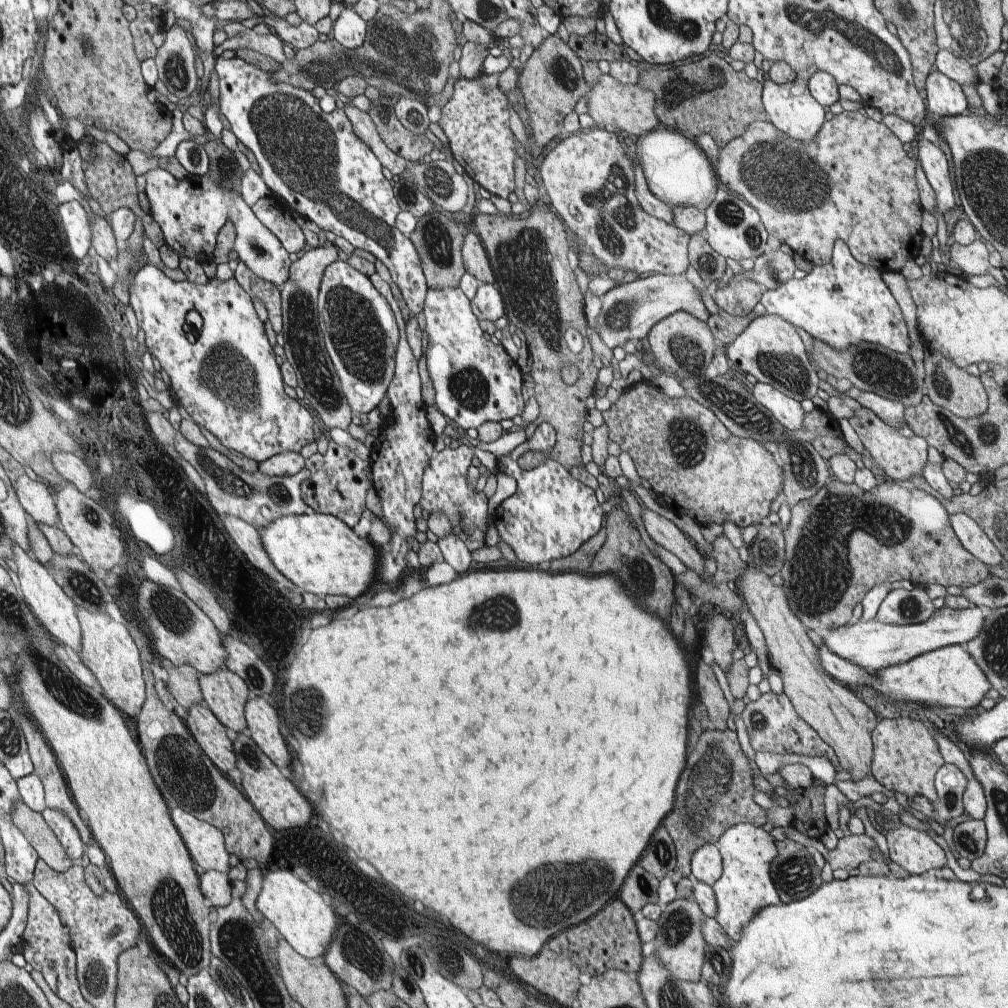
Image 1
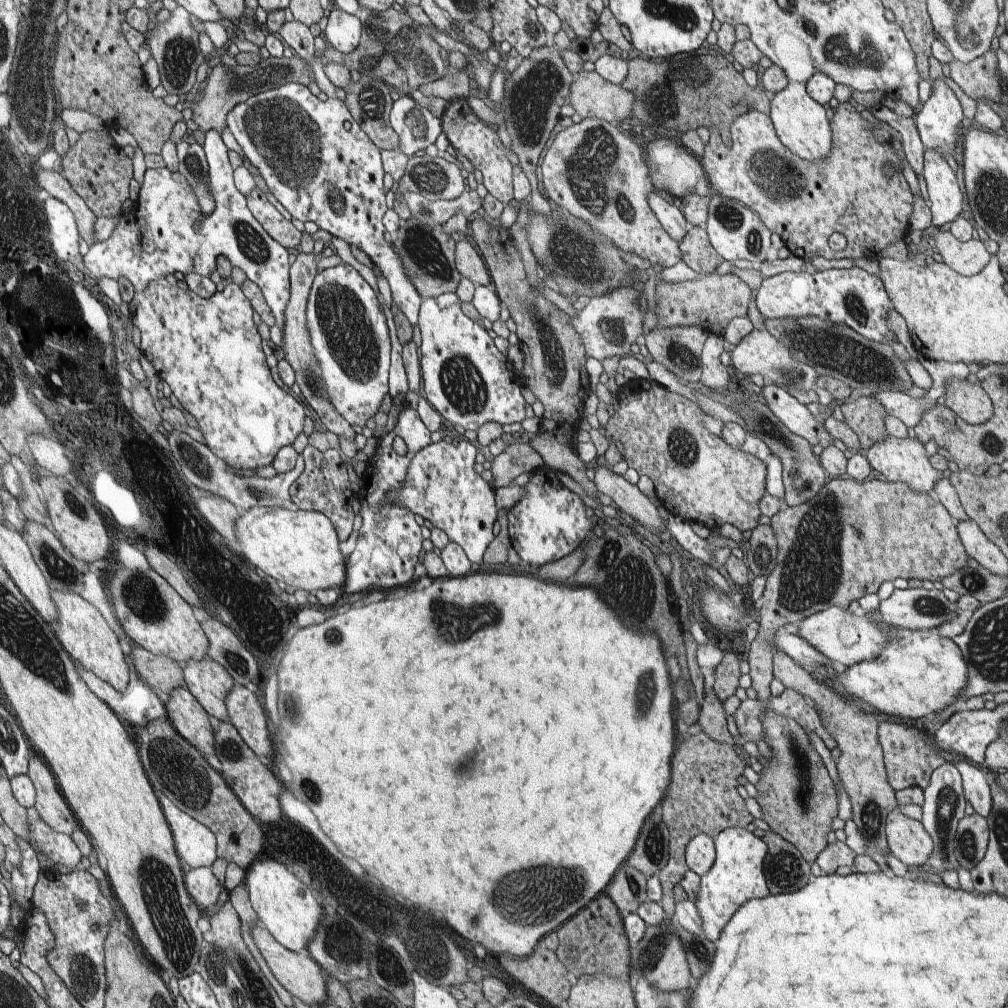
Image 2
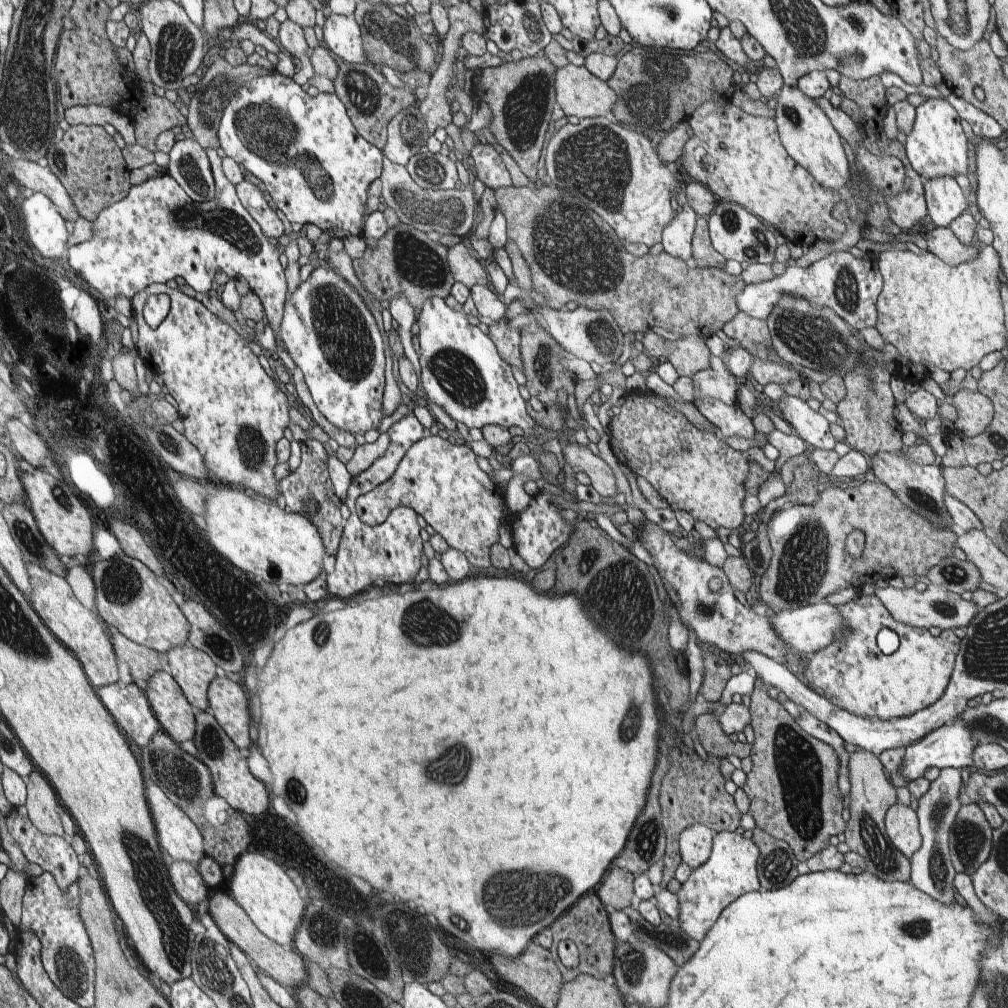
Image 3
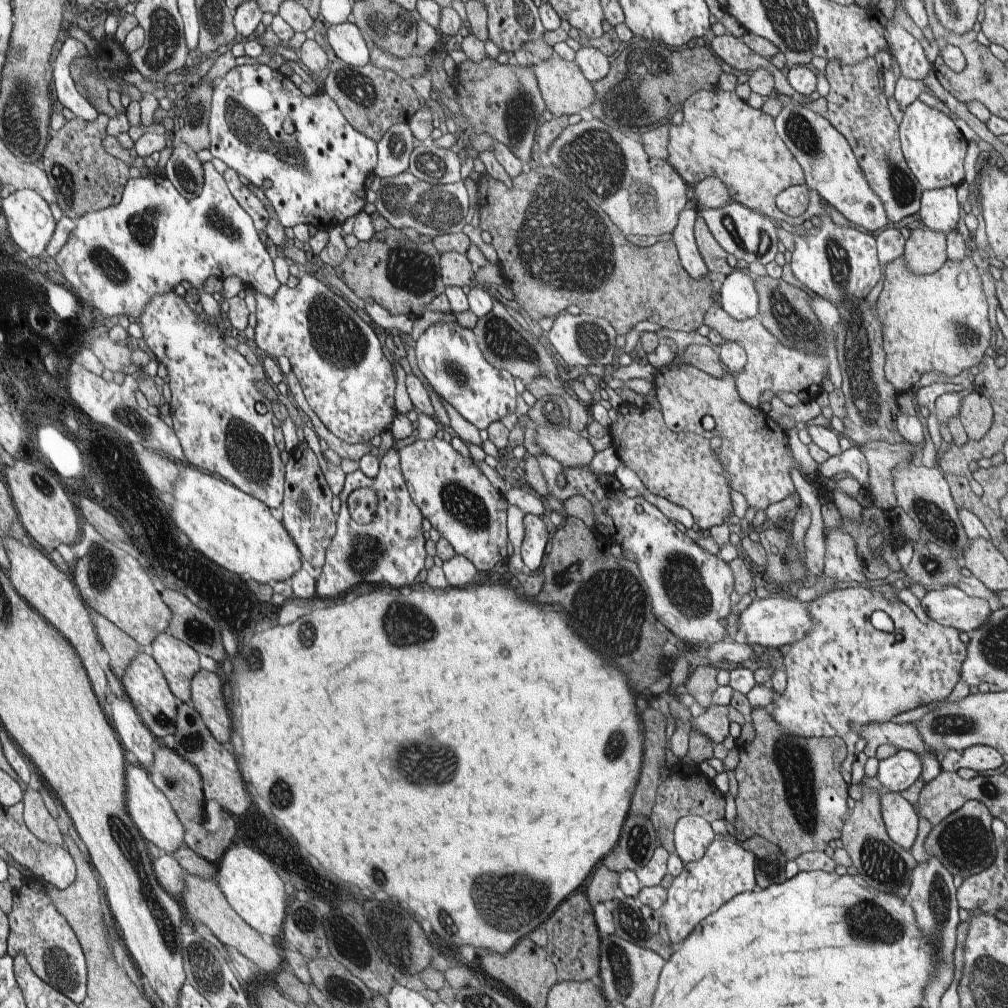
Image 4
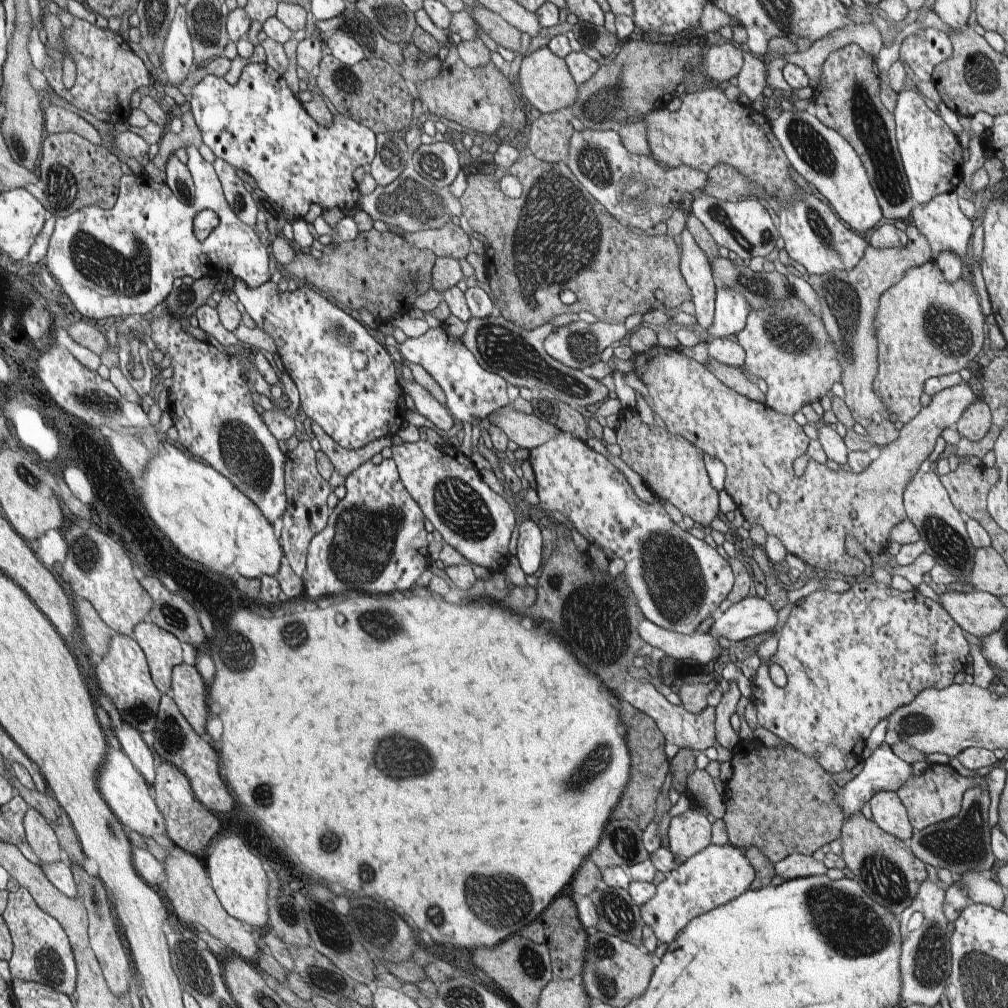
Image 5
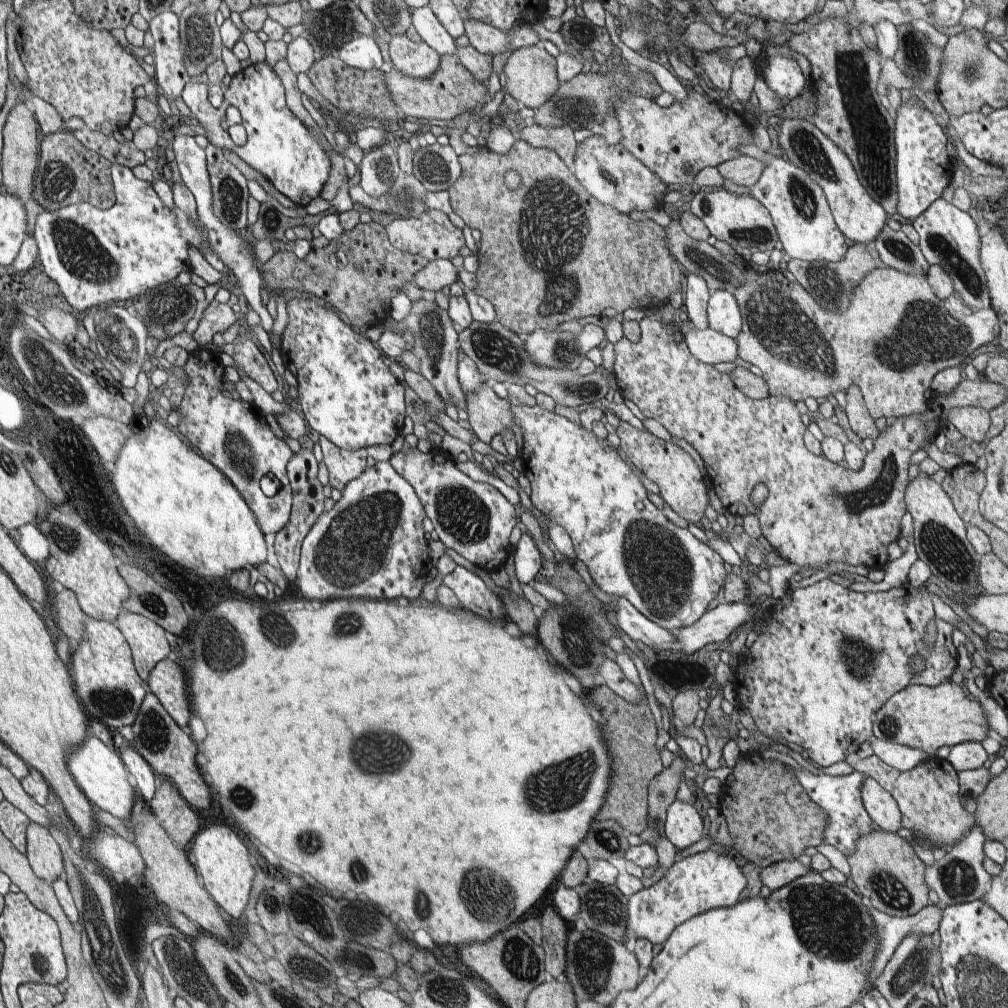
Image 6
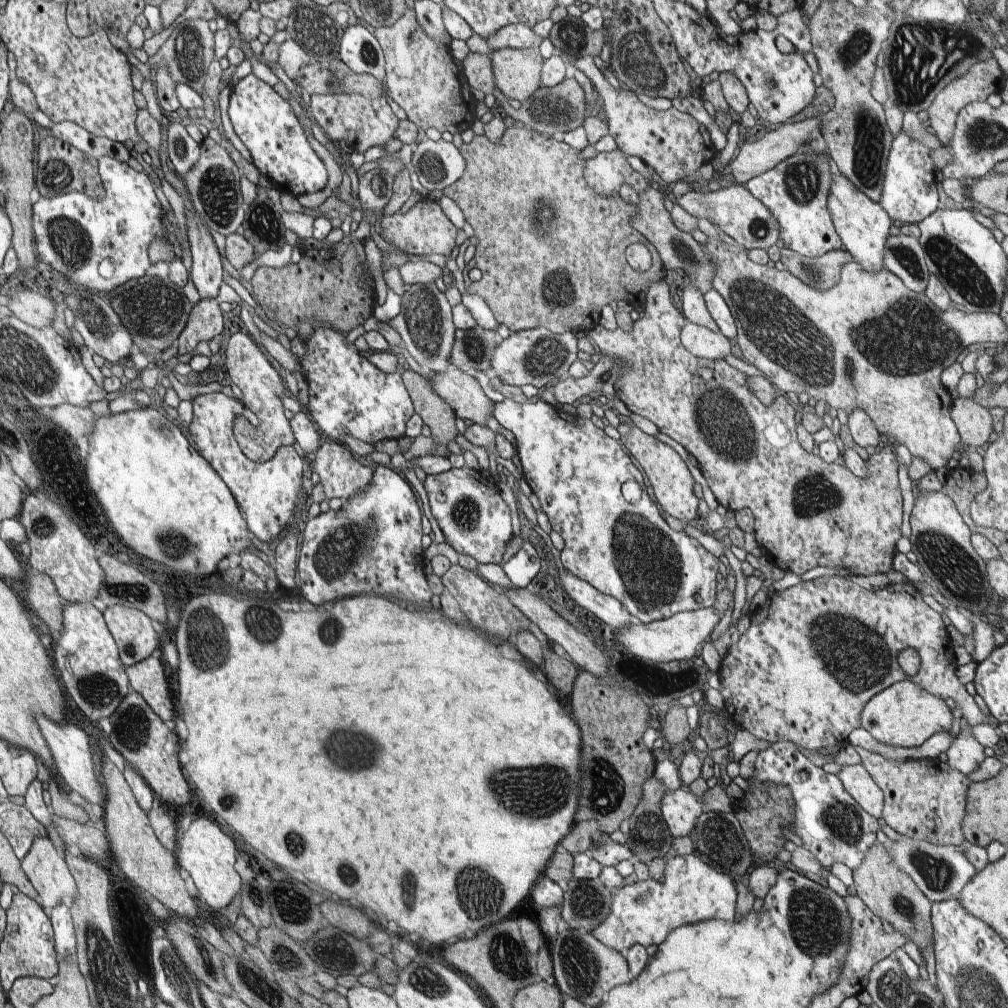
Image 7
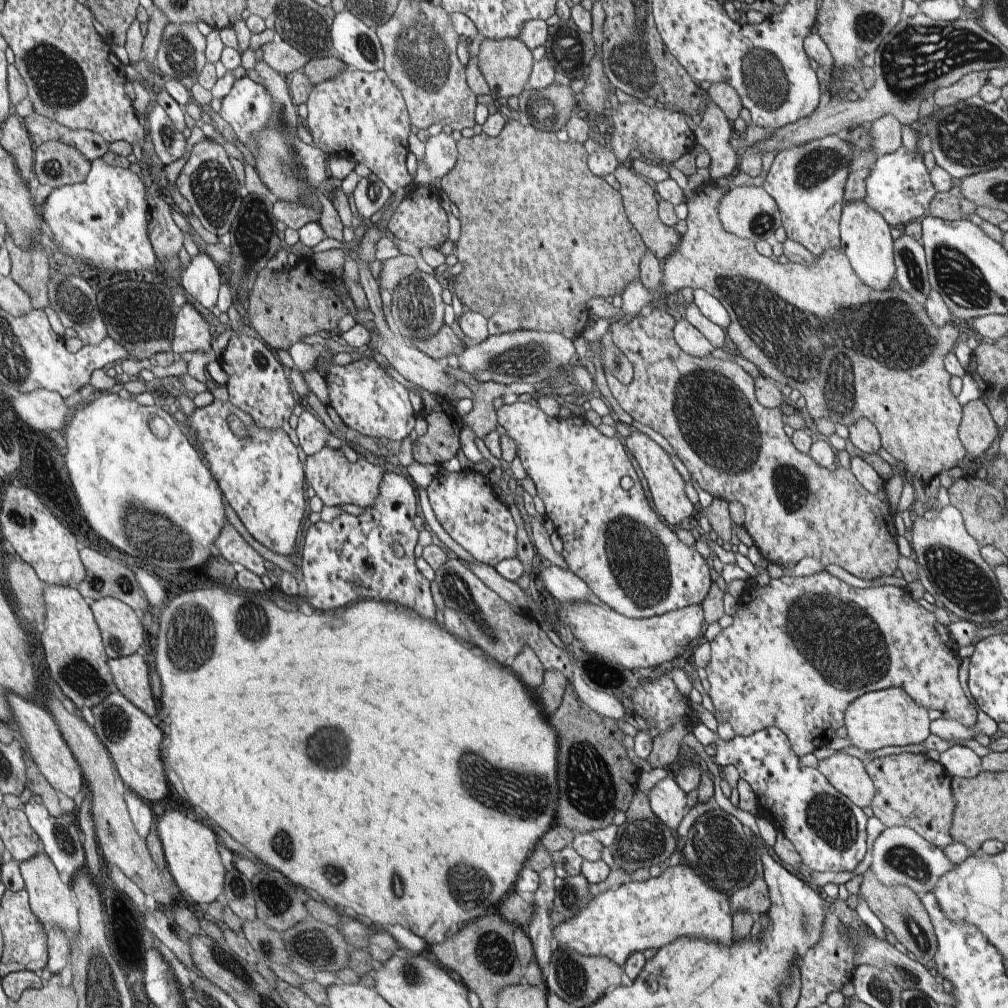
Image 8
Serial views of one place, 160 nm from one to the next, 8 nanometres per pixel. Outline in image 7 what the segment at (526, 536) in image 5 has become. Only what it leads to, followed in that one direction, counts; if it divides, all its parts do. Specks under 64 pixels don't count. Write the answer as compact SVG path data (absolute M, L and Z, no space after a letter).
M524 539L522 547L502 568L515 587L530 588L532 580L540 572L540 557L534 545Z

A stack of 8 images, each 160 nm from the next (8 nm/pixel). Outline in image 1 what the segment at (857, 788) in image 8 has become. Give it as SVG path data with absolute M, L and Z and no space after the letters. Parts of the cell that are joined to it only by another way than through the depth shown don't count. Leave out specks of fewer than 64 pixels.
M903 824L888 831L885 837L890 859L908 870L910 875L936 872L947 866L944 849L925 832Z

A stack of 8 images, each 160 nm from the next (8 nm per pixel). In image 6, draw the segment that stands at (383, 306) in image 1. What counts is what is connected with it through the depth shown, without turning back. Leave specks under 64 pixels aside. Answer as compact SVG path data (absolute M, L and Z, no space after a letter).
M292 298L287 302L288 322L281 335L279 352L285 368L296 377L298 409L308 426L331 440L339 449L355 451L374 445L391 445L400 435L404 416L404 387L388 370L382 352L367 336L354 332L334 310L320 306L312 298Z

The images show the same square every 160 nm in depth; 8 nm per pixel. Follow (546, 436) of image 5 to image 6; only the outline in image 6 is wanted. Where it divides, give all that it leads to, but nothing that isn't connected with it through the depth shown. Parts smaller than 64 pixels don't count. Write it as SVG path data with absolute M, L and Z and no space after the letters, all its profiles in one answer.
M492 383L479 387L479 392L465 395L469 423L479 440L491 444L502 430L513 430L518 446L523 446L523 428L515 421L511 403L492 389Z

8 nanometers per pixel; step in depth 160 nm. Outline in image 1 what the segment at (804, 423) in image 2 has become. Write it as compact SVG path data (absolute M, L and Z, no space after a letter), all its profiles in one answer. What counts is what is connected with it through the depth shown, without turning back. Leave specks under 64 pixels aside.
M760 381L754 386L750 386L750 391L754 398L763 404L783 427L788 430L801 428L805 412L799 401L782 394L780 390L770 384Z

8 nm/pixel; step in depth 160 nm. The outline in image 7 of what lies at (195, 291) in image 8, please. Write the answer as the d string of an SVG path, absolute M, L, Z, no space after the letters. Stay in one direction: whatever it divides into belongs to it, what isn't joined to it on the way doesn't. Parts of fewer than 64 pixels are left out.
M195 211L185 212L187 236L192 254L192 282L202 299L218 298L218 289L222 284L222 263L218 247Z

